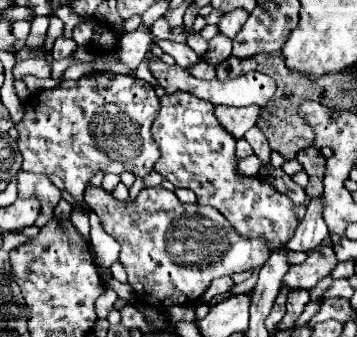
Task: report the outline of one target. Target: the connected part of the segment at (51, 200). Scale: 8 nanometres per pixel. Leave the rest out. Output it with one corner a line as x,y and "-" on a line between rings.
22,172
18,174
18,196
20,198
28,198
28,196
38,196
40,198
40,214
34,222
34,226
42,228
54,214
54,208
60,200
60,190
42,174
30,174
30,172

